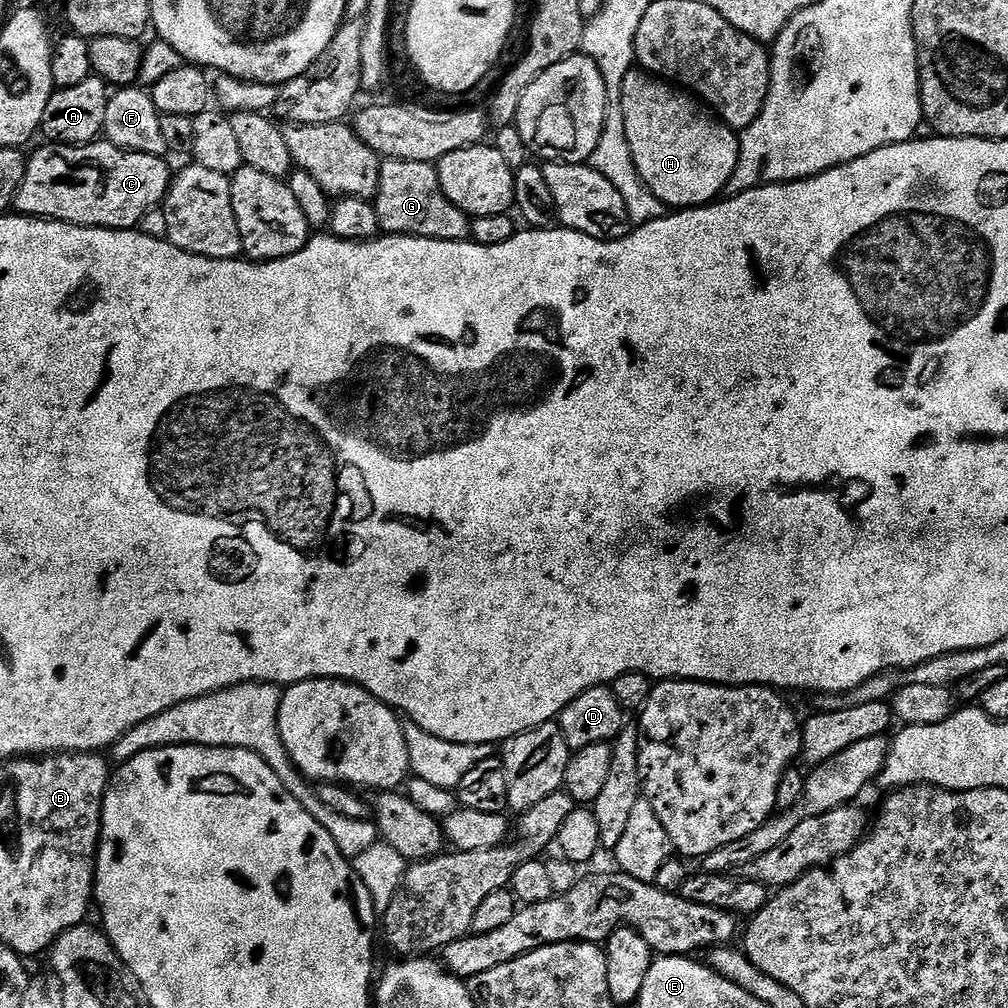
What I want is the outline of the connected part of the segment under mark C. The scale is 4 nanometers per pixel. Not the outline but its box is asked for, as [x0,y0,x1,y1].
[15,138,173,229]

